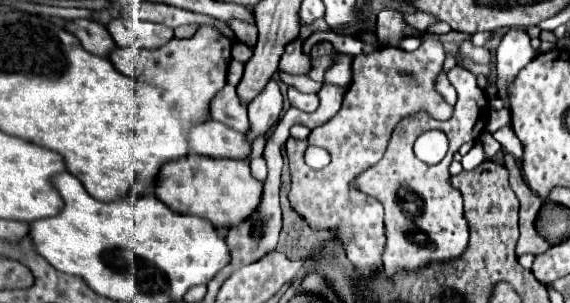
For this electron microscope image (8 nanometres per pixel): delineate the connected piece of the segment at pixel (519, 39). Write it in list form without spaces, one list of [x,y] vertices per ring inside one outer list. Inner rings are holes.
[[[509,30],[495,52],[497,68],[497,94],[503,100],[503,108],[509,110],[509,86],[517,78],[517,72],[535,58],[535,50],[529,44],[529,36],[521,30]]]

